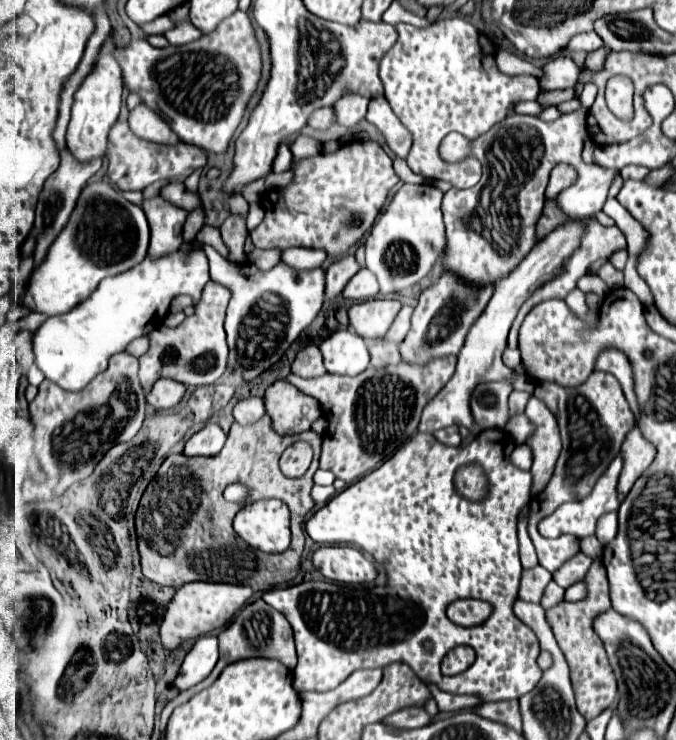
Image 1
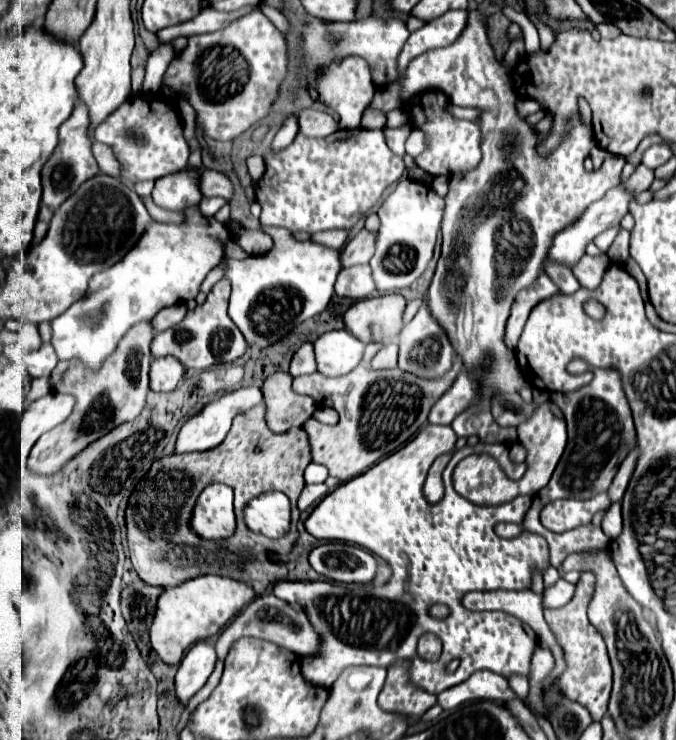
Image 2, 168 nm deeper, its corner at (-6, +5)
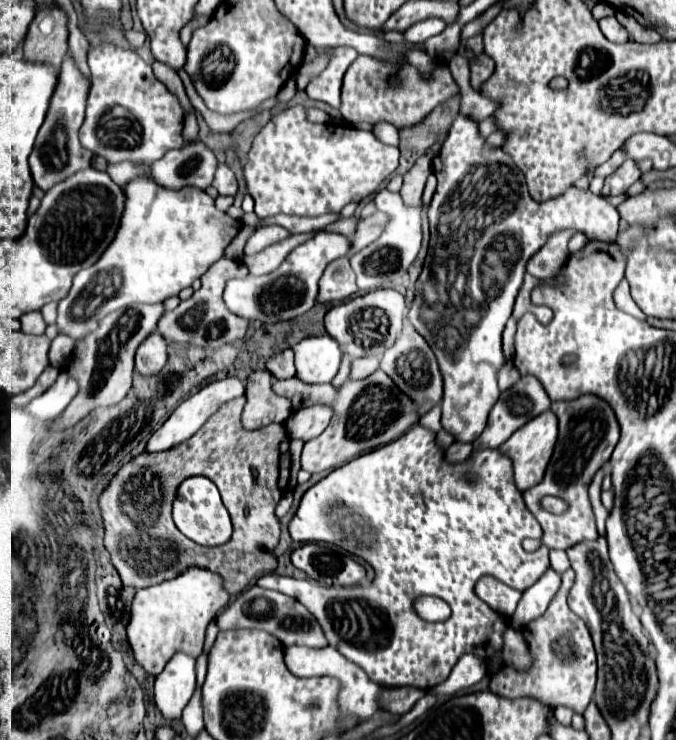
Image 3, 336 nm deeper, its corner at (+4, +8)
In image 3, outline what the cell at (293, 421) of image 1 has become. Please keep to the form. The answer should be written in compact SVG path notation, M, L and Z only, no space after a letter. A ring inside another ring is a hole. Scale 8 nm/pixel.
M256 370L246 382L246 406L242 414L242 424L246 430L258 430L272 422L286 422L292 414L292 404L288 398L278 396L272 390L274 376L268 370Z

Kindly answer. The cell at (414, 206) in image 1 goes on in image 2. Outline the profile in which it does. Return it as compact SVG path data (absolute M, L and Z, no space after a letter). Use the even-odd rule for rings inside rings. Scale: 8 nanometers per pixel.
M404 177L396 185L396 189L388 195L388 199L378 209L380 215L380 235L376 243L376 253L370 259L372 277L376 289L382 293L394 293L402 287L412 285L426 269L432 259L436 235L440 231L440 221L444 213L444 199L438 197L430 185L412 183L414 179Z

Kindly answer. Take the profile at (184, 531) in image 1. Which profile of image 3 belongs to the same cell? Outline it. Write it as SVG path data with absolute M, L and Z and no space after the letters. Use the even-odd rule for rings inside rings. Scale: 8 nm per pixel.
M244 396L234 398L194 438L166 452L136 456L118 470L100 496L106 528L104 544L126 586L148 588L180 576L190 566L198 566L220 574L230 594L238 596L256 578L276 570L276 558L272 556L280 538L276 504L290 480L290 436L284 424L246 430L242 426L244 404ZM190 476L206 476L218 486L234 524L230 542L212 548L198 546L174 526L172 502L178 486Z

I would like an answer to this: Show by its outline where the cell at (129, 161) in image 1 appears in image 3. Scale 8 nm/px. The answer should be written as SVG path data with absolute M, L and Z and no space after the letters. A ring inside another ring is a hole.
M114 44L96 46L88 52L92 88L80 142L86 150L108 160L108 164L132 162L152 166L168 150L182 148L184 114L178 98L152 74L152 68L134 52ZM144 126L144 136L142 136Z

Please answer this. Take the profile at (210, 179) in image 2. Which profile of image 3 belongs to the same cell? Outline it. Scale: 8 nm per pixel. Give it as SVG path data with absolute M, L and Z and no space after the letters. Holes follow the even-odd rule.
M218 164L216 168L216 174L214 174L214 180L212 180L212 186L218 190L218 194L222 196L234 196L238 186L236 186L236 178L232 174L232 170L226 166L226 164Z

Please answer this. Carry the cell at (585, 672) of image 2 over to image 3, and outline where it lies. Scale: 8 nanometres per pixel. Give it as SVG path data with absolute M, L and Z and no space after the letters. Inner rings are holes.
M574 570L562 574L562 586L548 610L526 624L524 638L534 656L534 664L528 672L518 672L510 666L504 666L490 680L490 690L504 698L534 698L546 706L568 706L576 714L584 714L594 696L596 686L596 654L590 632L586 624L568 608L568 594L574 584ZM568 646L568 648L566 648Z

